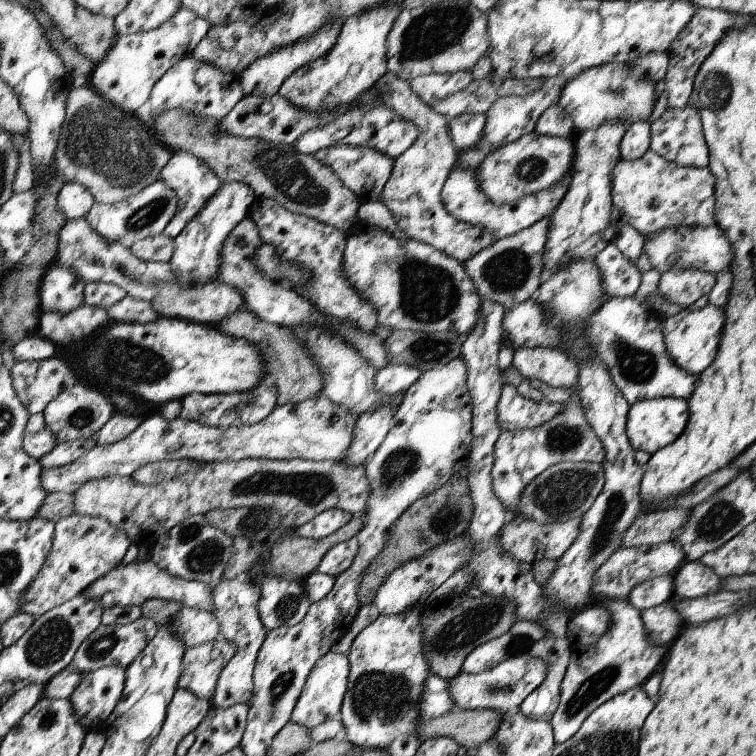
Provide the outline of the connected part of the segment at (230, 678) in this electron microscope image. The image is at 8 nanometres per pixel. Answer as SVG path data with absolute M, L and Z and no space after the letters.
M245 573L235 579L224 579L216 584L213 592L213 615L219 626L216 639L233 643L236 647L234 656L220 671L214 694L210 700L212 707L225 709L238 703L249 704L253 691L253 670L257 663L257 654L267 635L265 626L259 617L258 601L261 597L261 586L250 582Z

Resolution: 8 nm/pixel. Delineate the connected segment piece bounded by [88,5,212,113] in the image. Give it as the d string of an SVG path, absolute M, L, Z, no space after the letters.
M182 5L172 18L169 18L155 29L150 29L143 33L119 36L113 47L109 50L108 56L104 57L90 72L90 82L88 84L98 94L102 94L109 101L111 100L117 107L126 112L134 113L137 108L140 108L144 102L149 100L155 82L159 78L162 78L178 61L193 54L196 45L206 36L211 26L205 18L198 16L192 9Z

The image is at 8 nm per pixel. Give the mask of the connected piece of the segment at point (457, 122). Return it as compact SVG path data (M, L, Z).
M465 112L448 120L447 126L457 151L475 147L482 136L485 114Z

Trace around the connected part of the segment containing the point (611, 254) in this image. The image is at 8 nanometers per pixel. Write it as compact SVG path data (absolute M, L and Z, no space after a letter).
M611 243L593 260L601 276L601 288L606 298L634 297L641 283L641 273Z

